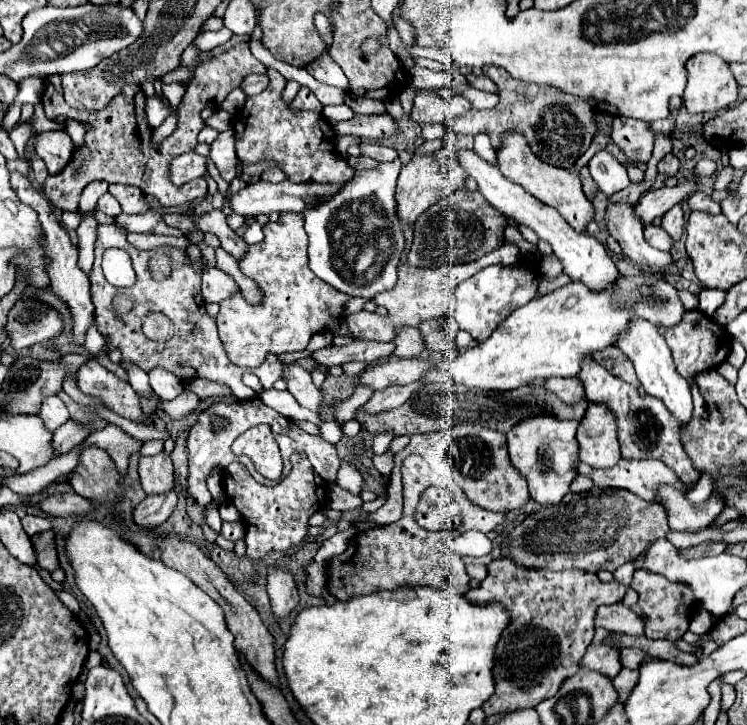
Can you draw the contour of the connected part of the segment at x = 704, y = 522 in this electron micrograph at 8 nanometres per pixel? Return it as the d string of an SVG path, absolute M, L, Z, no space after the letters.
M665 486L661 488L659 498L667 510L671 530L679 532L697 532L706 529L723 510L723 500L717 494L711 494L701 504L689 504L683 492Z

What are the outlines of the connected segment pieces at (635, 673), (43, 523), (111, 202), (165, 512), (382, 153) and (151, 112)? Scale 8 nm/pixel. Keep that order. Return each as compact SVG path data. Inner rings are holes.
M623 668L623 670L613 678L613 686L617 688L621 702L625 702L625 700L629 698L629 694L631 694L631 690L635 688L637 680L639 680L639 670L629 670L629 668Z
M31 514L23 516L21 522L23 522L23 530L27 532L27 536L35 536L35 534L51 528L51 522L49 520L45 520L41 516L31 516Z
M105 194L105 196L99 198L99 202L97 202L97 210L105 212L107 216L117 216L117 214L121 214L119 202L117 202L111 194Z
M175 490L155 494L155 496L147 496L133 510L133 520L135 520L135 524L139 524L143 528L155 528L171 516L175 506L177 506L177 492Z
M357 144L357 148L361 150L361 156L369 156L375 158L377 162L391 162L393 160L393 148L385 148L385 146L377 146L377 144Z
M151 96L147 98L147 120L155 128L163 124L163 120L171 114L171 104L163 96Z

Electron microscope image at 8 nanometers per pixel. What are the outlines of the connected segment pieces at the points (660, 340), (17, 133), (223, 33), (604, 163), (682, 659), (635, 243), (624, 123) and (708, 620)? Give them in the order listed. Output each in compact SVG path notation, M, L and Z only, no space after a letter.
M633 316L627 324L627 330L619 334L617 338L617 348L623 350L627 354L627 358L633 362L635 366L635 372L637 372L637 378L643 386L643 390L649 394L649 396L655 396L659 398L681 422L683 426L693 418L693 402L691 402L691 390L689 390L689 384L685 378L679 376L679 372L675 370L675 364L673 364L673 358L671 358L671 352L667 348L667 342L665 338L659 334L657 326L653 326L649 320L645 318L639 318L639 316Z
M21 124L21 126L17 126L17 128L13 128L13 130L9 132L9 136L11 136L11 140L13 140L15 150L17 150L19 156L23 156L25 144L27 144L27 140L31 138L31 132L33 132L33 130L31 130L29 124Z
M221 28L219 32L205 32L205 34L199 34L195 40L195 46L199 48L199 50L211 50L211 48L215 48L215 46L221 46L221 44L225 44L229 38L231 38L233 34L229 34L227 32L227 28Z
M605 148L599 150L589 160L587 166L589 166L589 172L591 172L593 180L597 182L599 190L607 196L611 196L611 194L615 194L615 192L619 192L631 184L623 164L613 154L609 154Z
M623 636L623 638L619 638L617 644L621 648L625 648L625 646L639 646L639 648L643 648L653 658L669 660L669 662L683 664L683 666L695 666L699 662L699 658L695 654L687 654L687 652L677 650L675 644L669 642L669 640L649 640L649 638L643 638L643 636L639 636L639 638Z
M633 204L607 206L605 224L609 234L619 242L619 246L623 248L623 254L631 262L643 264L655 272L663 272L673 264L673 258L669 252L661 252L645 242L643 224L633 214Z
M617 116L613 120L613 142L631 162L647 162L653 152L653 134L647 122Z
M699 610L699 612L693 616L689 630L691 630L693 634L701 636L703 632L709 632L709 628L713 626L713 622L715 622L715 620L713 620L711 612L707 612L707 610Z

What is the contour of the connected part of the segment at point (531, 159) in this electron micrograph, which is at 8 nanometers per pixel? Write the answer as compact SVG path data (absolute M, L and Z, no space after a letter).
M505 132L501 136L501 146L497 148L497 166L505 178L523 186L531 196L545 202L547 206L553 206L573 228L577 228L577 232L583 232L587 222L593 218L593 206L581 190L579 176L569 172L567 168L557 168L557 166L541 162L531 152L531 148L521 132Z

